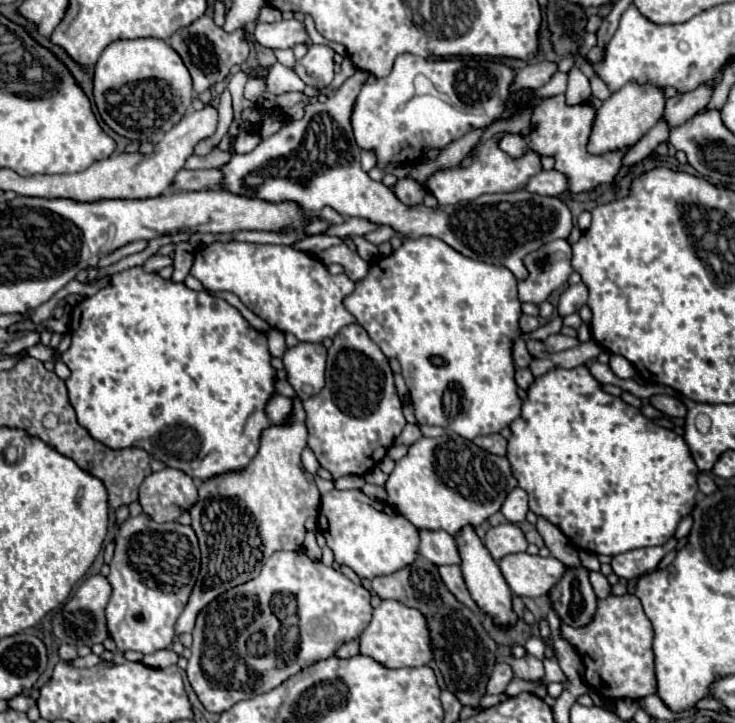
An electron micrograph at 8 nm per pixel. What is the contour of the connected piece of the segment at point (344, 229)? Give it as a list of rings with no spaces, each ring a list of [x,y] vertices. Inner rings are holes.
[[[349,218],[349,220],[347,220],[345,224],[341,224],[341,226],[331,226],[331,230],[329,230],[327,234],[333,234],[333,236],[353,236],[353,234],[363,236],[363,234],[373,232],[373,230],[377,230],[377,228],[379,228],[377,224],[373,224],[373,222],[365,220],[365,218]]]

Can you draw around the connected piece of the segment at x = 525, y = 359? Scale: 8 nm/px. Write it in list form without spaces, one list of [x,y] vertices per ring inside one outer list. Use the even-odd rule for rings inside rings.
[[[515,338],[515,342],[513,342],[513,358],[515,358],[517,368],[529,368],[533,356],[529,354],[523,338]]]

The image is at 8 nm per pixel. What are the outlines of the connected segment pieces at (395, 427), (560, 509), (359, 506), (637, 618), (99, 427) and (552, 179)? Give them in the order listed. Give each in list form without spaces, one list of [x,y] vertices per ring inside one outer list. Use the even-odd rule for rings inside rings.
[[[349,324],[335,334],[333,344],[327,348],[325,388],[315,398],[305,400],[303,408],[307,412],[307,428],[309,428],[307,446],[313,450],[319,464],[325,470],[329,470],[335,480],[347,474],[363,476],[369,470],[373,470],[385,458],[389,446],[407,424],[403,416],[403,404],[393,384],[393,372],[389,368],[389,360],[379,350],[379,346],[375,346],[375,342],[367,338],[367,332],[359,324]]]
[[[577,366],[573,370],[555,368],[555,370],[547,372],[541,378],[535,378],[531,388],[527,390],[527,400],[523,402],[521,416],[515,422],[511,422],[511,432],[513,432],[513,438],[509,438],[507,458],[509,458],[511,466],[515,466],[515,478],[519,478],[519,486],[523,490],[527,490],[527,494],[529,494],[529,508],[537,516],[545,516],[549,522],[559,526],[563,530],[563,534],[569,538],[569,542],[577,544],[575,546],[577,550],[587,550],[587,552],[595,552],[595,554],[611,554],[611,556],[615,556],[615,554],[623,554],[627,550],[635,550],[635,548],[663,546],[665,542],[669,542],[673,538],[679,520],[685,518],[693,510],[693,506],[695,506],[695,498],[697,498],[695,478],[697,478],[699,470],[697,470],[697,466],[695,466],[695,462],[693,462],[693,458],[691,458],[683,438],[677,436],[671,430],[655,426],[637,408],[625,404],[621,398],[609,396],[607,392],[603,392],[599,382],[589,374],[589,370],[585,366]]]
[[[331,490],[321,496],[319,530],[339,564],[353,568],[359,578],[373,580],[379,574],[393,574],[417,558],[417,528],[395,512],[387,502],[375,502],[361,490]]]
[[[609,596],[599,600],[599,610],[595,622],[587,630],[575,630],[571,626],[561,626],[563,638],[567,638],[585,664],[587,684],[609,700],[643,700],[649,694],[655,694],[655,668],[653,668],[653,628],[649,618],[643,612],[643,606],[637,596]]]
[[[135,266],[129,270],[123,270],[119,274],[113,274],[109,278],[109,284],[97,290],[97,294],[85,298],[75,310],[71,318],[71,348],[61,354],[61,360],[69,366],[71,376],[67,380],[69,388],[69,400],[71,406],[77,412],[79,424],[89,430],[89,434],[111,448],[131,448],[139,446],[147,450],[153,458],[161,460],[165,466],[183,470],[191,478],[211,478],[211,474],[223,474],[227,470],[241,470],[251,462],[251,458],[259,450],[259,430],[263,426],[269,426],[269,420],[265,416],[265,404],[275,394],[275,370],[271,366],[271,354],[267,350],[267,338],[263,332],[257,332],[249,326],[249,322],[241,316],[237,308],[233,308],[223,298],[213,298],[207,292],[195,292],[187,288],[183,282],[173,282],[161,278],[157,272],[145,272],[143,266]],[[161,406],[161,416],[153,416],[153,408]]]
[[[543,170],[531,182],[527,184],[529,192],[537,194],[547,194],[547,196],[559,196],[567,190],[567,176],[561,174],[559,170]]]

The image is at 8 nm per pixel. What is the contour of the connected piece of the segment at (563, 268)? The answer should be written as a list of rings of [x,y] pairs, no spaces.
[[[553,240],[523,258],[527,278],[519,280],[519,300],[541,304],[567,282],[571,268],[571,246],[567,240]]]

